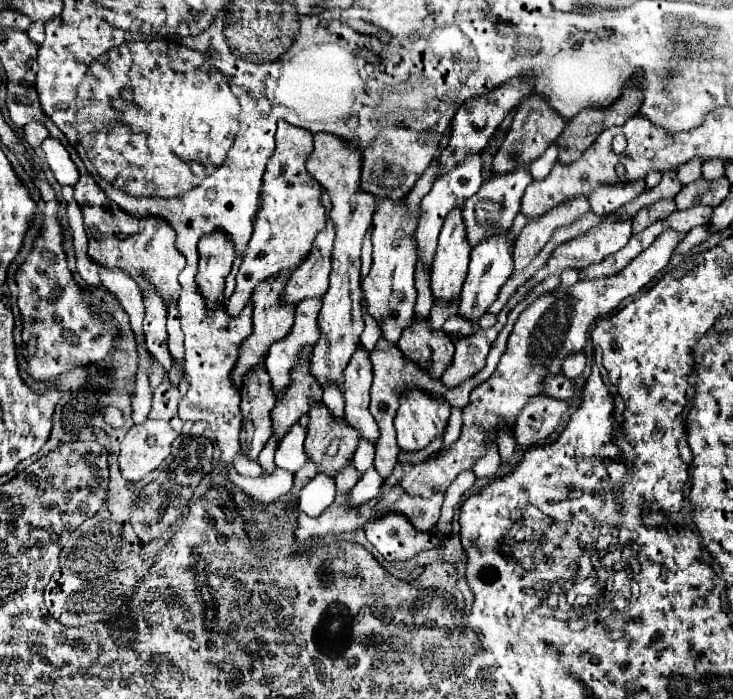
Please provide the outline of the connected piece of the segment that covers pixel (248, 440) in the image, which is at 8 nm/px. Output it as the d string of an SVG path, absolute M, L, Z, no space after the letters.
M264 358L248 370L242 380L242 434L240 446L244 454L252 460L258 458L260 450L264 448L266 440L272 436L272 408L276 402L276 394L270 388L270 376L266 374Z

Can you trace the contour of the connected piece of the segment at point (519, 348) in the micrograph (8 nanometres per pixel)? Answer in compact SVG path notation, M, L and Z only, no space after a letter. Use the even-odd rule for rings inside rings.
M664 230L650 248L646 248L638 258L634 258L626 268L620 272L606 276L606 278L594 278L594 280L578 280L574 286L560 286L552 294L540 296L536 302L532 302L516 320L514 330L508 338L506 352L502 354L496 372L476 386L470 392L470 402L464 408L464 424L462 424L462 434L460 438L440 454L412 466L412 464L396 464L390 478L384 480L380 488L378 502L374 504L360 504L360 506L350 506L350 490L336 494L334 504L330 504L320 516L310 518L308 514L300 512L298 516L298 530L296 538L298 542L308 540L308 538L318 538L328 532L346 532L346 530L356 530L362 528L366 520L374 516L382 516L384 512L390 512L392 504L400 500L402 496L410 498L410 504L416 504L416 514L408 516L410 522L418 530L432 530L432 526L440 518L440 506L444 500L444 492L450 486L450 482L462 472L470 470L474 462L484 456L484 436L486 432L496 432L502 422L508 422L514 426L518 412L522 406L528 402L530 396L542 394L540 380L546 374L558 374L562 372L562 358L566 358L572 352L580 352L586 344L586 332L590 324L612 312L624 298L638 294L654 276L660 272L668 262L678 244L686 238L684 232L676 230ZM416 498L416 500L414 500Z

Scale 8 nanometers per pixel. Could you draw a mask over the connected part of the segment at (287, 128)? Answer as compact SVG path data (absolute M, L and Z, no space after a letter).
M278 120L276 148L268 160L264 172L264 184L260 194L260 208L254 218L254 234L248 242L244 260L236 276L236 290L226 302L226 312L238 316L248 304L252 290L266 278L276 276L280 270L294 270L310 254L312 242L326 224L326 210L320 202L322 186L306 170L306 158L312 150L312 134L304 128L296 128L286 120Z

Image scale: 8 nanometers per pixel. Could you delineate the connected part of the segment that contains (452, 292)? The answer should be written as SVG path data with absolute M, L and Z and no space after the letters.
M456 206L444 220L444 226L438 238L438 250L432 262L432 294L436 300L458 300L458 290L462 290L462 282L466 280L470 250L472 248L468 242L466 224L462 220L462 208Z

